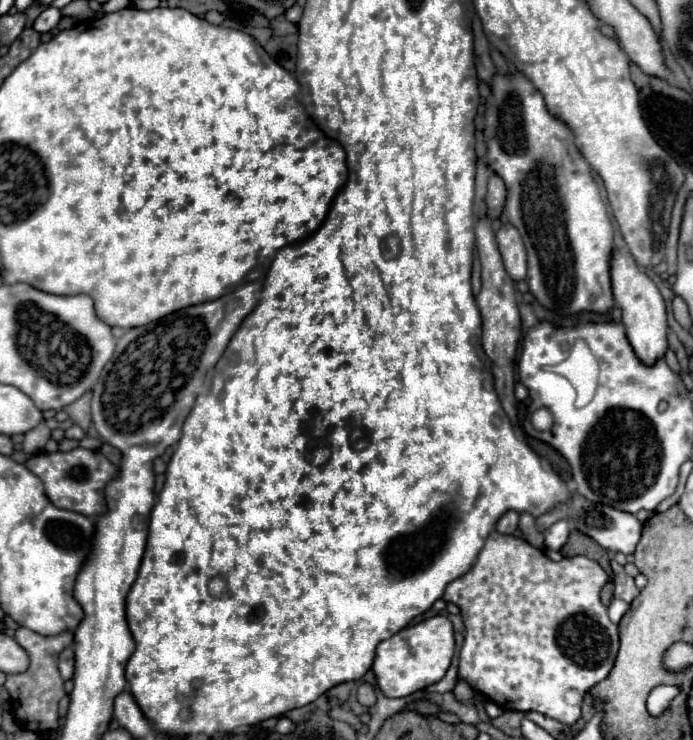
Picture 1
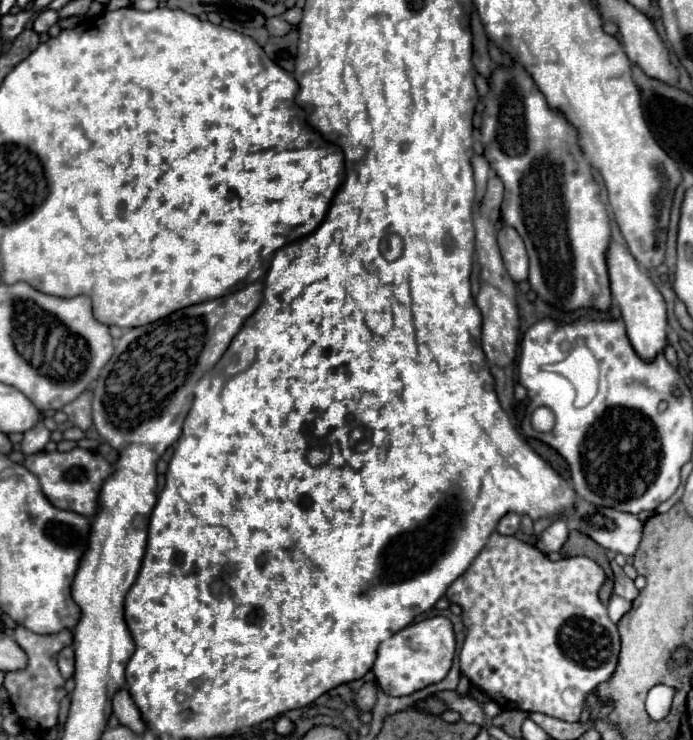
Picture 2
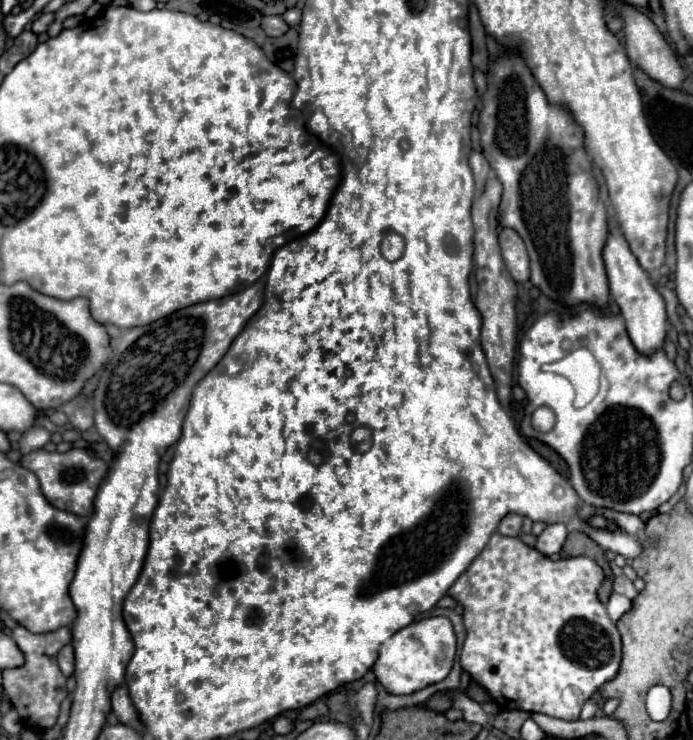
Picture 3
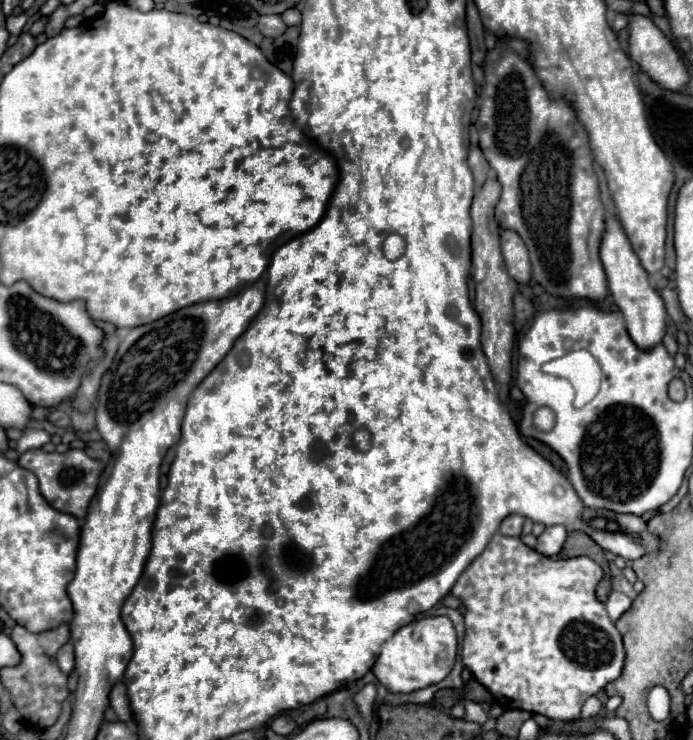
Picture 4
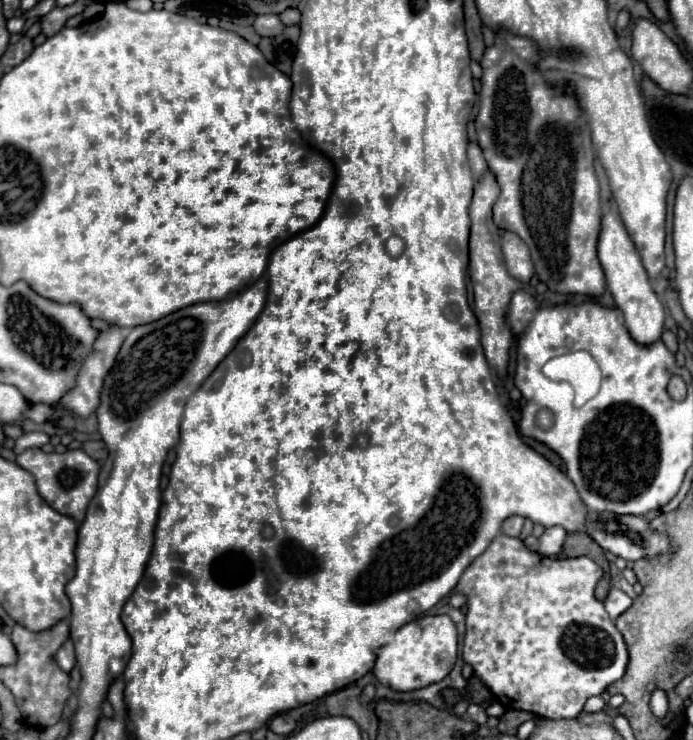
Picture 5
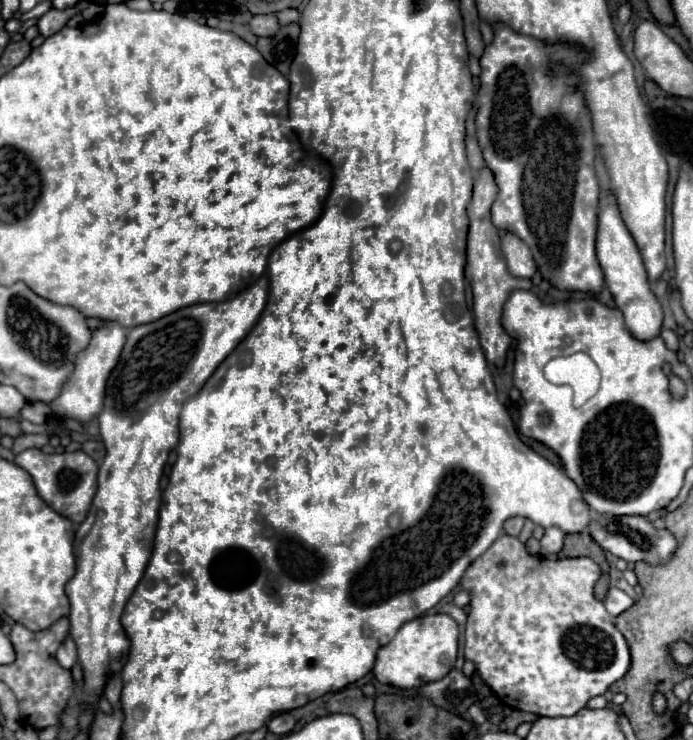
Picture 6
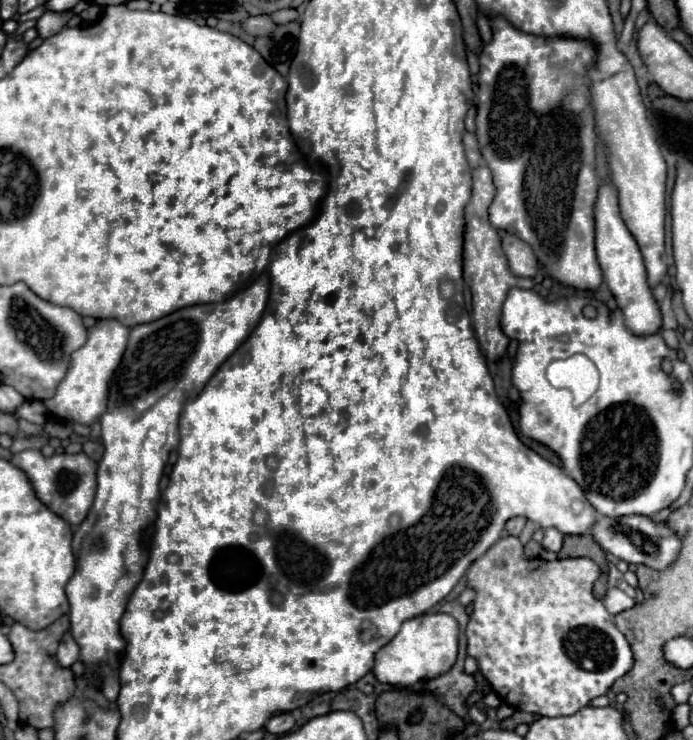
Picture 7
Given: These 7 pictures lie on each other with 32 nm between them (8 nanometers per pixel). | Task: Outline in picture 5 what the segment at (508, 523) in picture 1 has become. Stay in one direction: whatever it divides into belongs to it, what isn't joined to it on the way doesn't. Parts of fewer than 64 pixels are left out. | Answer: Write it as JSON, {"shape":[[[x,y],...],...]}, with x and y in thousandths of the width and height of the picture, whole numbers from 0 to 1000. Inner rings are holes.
{"shape":[[[736,697],[724,708],[724,719],[733,722],[733,724],[750,724],[753,708],[756,708],[756,700],[753,697]]]}

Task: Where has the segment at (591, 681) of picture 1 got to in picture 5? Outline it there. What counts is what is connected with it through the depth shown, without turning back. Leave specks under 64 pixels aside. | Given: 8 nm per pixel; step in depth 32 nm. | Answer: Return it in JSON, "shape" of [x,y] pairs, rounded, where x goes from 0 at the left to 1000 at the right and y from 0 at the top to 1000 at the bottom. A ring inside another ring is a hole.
{"shape":[[[722,722],[713,727],[713,732],[701,741],[701,746],[696,751],[690,751],[675,768],[672,773],[667,776],[661,792],[658,792],[658,800],[667,800],[672,803],[675,808],[675,830],[672,830],[672,862],[670,862],[670,895],[678,897],[684,903],[684,908],[693,914],[693,919],[710,932],[710,938],[719,943],[719,949],[724,949],[724,954],[730,959],[742,957],[742,959],[759,959],[759,962],[768,962],[773,968],[782,968],[782,970],[828,970],[840,962],[843,951],[848,943],[854,941],[863,941],[869,938],[883,922],[895,919],[906,903],[906,876],[903,876],[903,868],[898,862],[898,857],[889,851],[886,846],[886,838],[877,832],[872,816],[866,811],[857,808],[857,795],[860,795],[860,786],[866,784],[869,778],[869,768],[846,754],[846,751],[837,751],[837,754],[805,754],[805,757],[797,757],[797,754],[788,754],[788,751],[779,751],[773,746],[765,746],[750,727],[739,727],[739,724],[730,724],[730,722]],[[727,781],[736,781],[736,811],[730,808],[730,792],[727,789]]]}

